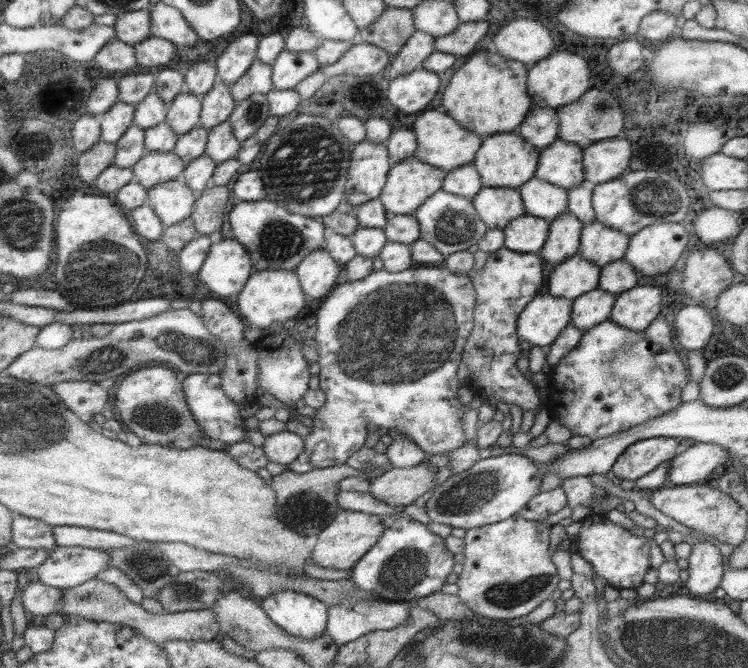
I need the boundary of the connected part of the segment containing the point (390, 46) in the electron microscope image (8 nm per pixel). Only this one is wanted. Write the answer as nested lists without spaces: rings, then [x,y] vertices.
[[[387,7],[372,24],[359,31],[358,40],[375,44],[394,55],[415,29],[412,9]]]

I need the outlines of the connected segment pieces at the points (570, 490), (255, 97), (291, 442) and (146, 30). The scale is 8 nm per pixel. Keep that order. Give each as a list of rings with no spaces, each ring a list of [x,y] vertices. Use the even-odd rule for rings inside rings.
[[[572,476],[560,485],[567,496],[567,505],[571,508],[572,520],[582,521],[591,515],[591,500],[595,493],[595,486],[590,477]]]
[[[254,93],[237,103],[228,121],[234,136],[242,142],[254,135],[270,115],[267,94]]]
[[[286,429],[265,436],[261,447],[270,461],[287,466],[305,450],[305,442],[300,435]]]
[[[149,9],[119,14],[113,27],[116,39],[134,46],[138,41],[146,40],[146,38],[152,35]]]

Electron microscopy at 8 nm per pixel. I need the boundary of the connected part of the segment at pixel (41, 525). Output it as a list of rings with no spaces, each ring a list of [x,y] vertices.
[[[15,514],[11,527],[12,545],[18,548],[52,550],[57,546],[53,526],[46,524],[43,520]]]

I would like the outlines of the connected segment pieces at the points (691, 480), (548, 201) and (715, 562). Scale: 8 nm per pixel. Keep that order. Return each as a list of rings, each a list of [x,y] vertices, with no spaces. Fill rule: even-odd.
[[[695,442],[671,458],[668,467],[668,480],[673,485],[695,485],[706,483],[706,478],[712,478],[714,470],[722,468],[726,458],[732,456],[719,444]]]
[[[536,175],[518,190],[526,213],[536,218],[542,218],[551,223],[562,212],[567,211],[569,200],[567,190],[554,186],[546,180],[540,180]]]
[[[699,541],[694,544],[688,557],[689,579],[686,584],[691,596],[710,598],[720,586],[726,566],[722,563],[725,556],[715,544]]]

